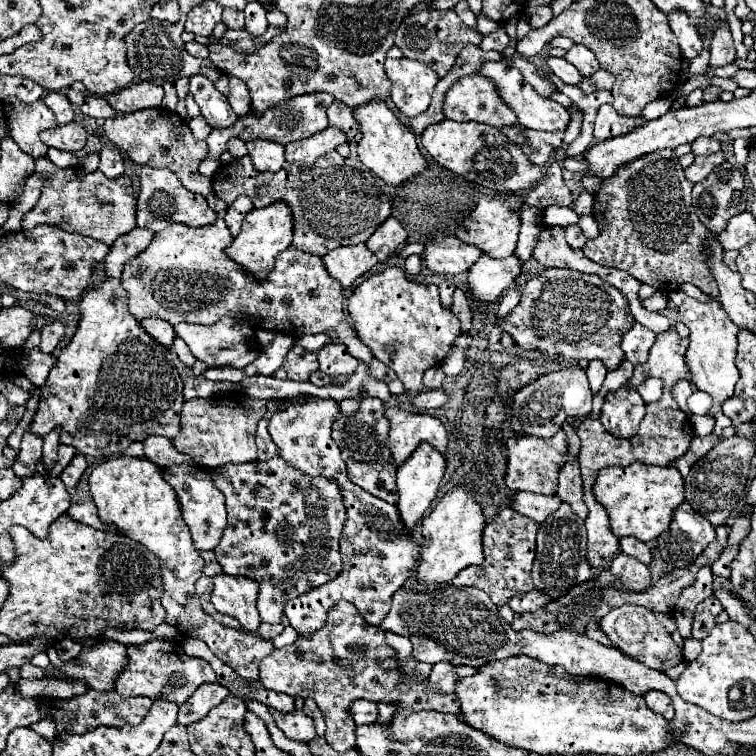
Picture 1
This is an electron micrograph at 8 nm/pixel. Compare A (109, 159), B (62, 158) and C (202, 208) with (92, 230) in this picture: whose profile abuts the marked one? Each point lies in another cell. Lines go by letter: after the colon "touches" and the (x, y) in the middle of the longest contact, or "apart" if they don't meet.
A: touches (110, 177)
B: touches (57, 165)
C: touches (135, 212)

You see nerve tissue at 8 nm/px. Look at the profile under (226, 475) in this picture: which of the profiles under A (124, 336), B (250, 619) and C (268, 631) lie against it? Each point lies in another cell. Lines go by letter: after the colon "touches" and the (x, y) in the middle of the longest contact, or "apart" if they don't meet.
A: touches (158, 435)
B: touches (257, 590)
C: touches (273, 623)

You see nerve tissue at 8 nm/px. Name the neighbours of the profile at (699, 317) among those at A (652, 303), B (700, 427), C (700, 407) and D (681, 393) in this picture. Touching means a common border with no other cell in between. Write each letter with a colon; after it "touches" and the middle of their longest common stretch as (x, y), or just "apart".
A: touches (668, 299)
B: touches (713, 421)
C: touches (709, 396)
D: touches (692, 383)

